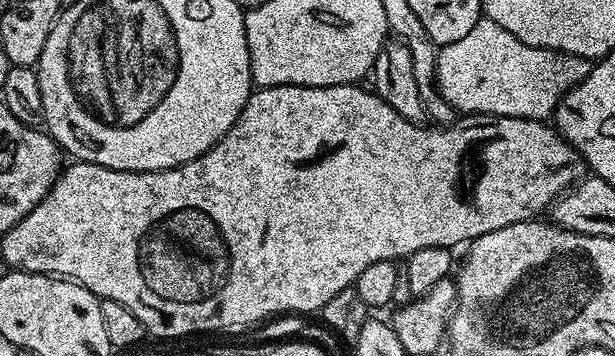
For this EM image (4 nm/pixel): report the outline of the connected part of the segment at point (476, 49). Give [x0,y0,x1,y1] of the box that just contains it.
[436,18,591,121]

